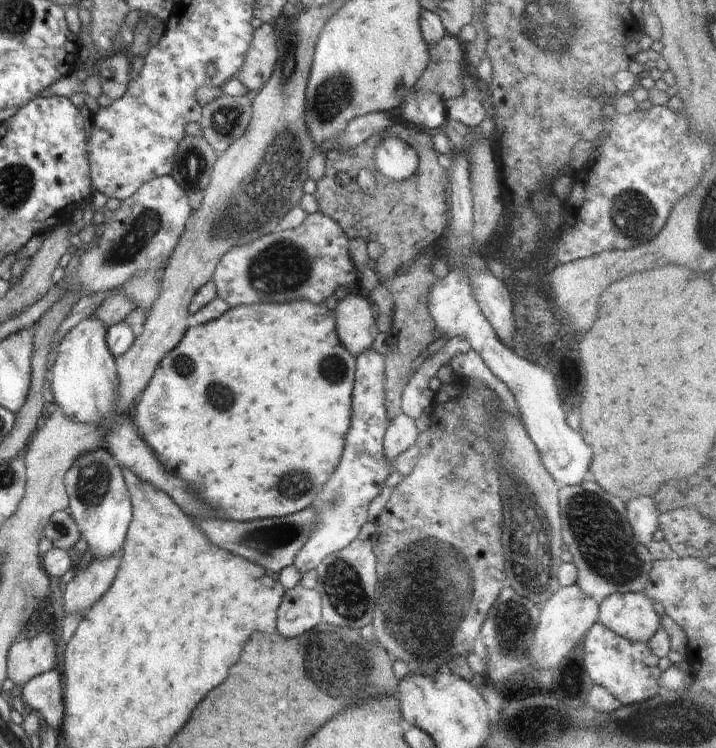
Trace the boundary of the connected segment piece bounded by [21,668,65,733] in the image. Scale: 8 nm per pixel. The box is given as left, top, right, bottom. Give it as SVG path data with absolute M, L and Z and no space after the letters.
M56 670L31 678L22 686L23 701L43 714L47 724L60 732L65 702L62 691L62 675Z

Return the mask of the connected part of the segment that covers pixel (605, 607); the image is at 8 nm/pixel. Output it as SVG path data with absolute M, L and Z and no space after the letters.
M642 592L613 594L599 602L599 620L622 638L647 643L661 628L652 601Z

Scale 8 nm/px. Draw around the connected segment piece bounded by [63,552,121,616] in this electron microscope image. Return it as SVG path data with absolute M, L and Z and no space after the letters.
M118 552L107 559L93 558L86 566L78 566L63 596L66 616L90 608L110 588L120 563L121 554Z

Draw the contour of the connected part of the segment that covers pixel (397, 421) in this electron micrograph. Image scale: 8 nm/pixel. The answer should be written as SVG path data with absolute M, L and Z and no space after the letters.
M401 412L390 420L383 436L383 447L390 464L395 461L399 454L416 443L419 435L420 431L417 429L415 419L409 415Z

